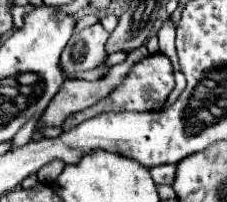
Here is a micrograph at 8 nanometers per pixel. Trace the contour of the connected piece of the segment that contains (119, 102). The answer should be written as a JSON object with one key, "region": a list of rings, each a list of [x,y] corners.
{"region":[[[163,53],[149,55],[147,59],[143,59],[143,63],[137,63],[131,69],[127,79],[115,91],[111,91],[111,95],[107,95],[107,99],[101,99],[93,107],[69,115],[63,121],[61,129],[69,131],[75,125],[79,125],[81,121],[91,119],[91,117],[101,115],[101,113],[109,113],[109,111],[113,111],[113,113],[119,113],[119,111],[159,111],[159,109],[163,109],[163,105],[165,105],[169,93],[173,91],[173,87],[175,87],[175,79],[173,79],[173,65],[171,65],[171,61]]]}

